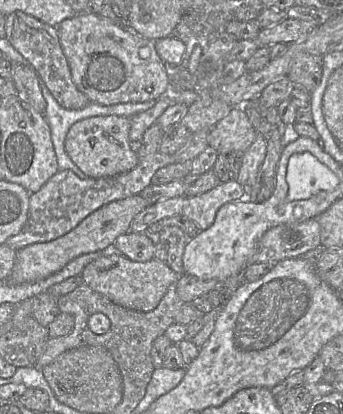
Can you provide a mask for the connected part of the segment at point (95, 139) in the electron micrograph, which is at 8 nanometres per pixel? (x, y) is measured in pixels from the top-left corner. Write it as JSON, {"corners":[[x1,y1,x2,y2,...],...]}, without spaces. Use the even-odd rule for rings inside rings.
{"corners":[[92,116,75,122,65,138,65,151,89,178,119,175,134,169,140,159,130,147,131,119,124,116]]}

